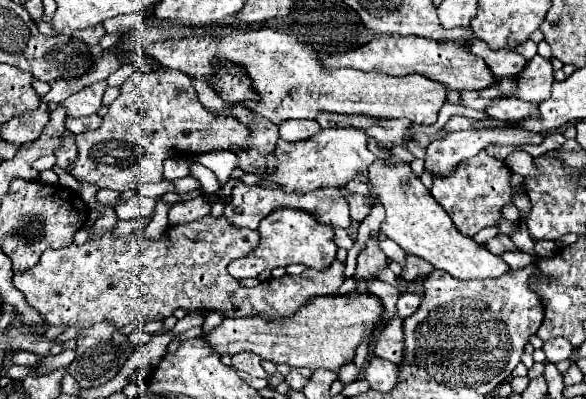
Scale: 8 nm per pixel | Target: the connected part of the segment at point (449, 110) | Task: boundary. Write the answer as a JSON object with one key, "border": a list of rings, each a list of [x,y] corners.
{"border":[[[446,103],[439,111],[437,122],[433,125],[426,126],[427,134],[433,134],[441,130],[448,120],[455,115],[473,118],[475,120],[484,120],[488,118],[485,111],[477,111],[461,105]]]}

